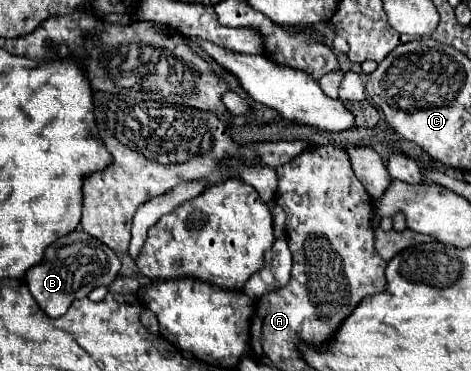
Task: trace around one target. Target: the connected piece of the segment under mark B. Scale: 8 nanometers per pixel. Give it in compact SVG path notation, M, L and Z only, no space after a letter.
M77 227L75 231L63 235L45 249L43 261L27 271L25 281L39 307L43 307L47 315L59 317L67 311L73 299L87 297L95 287L111 285L119 269L121 269L121 261L117 253Z

